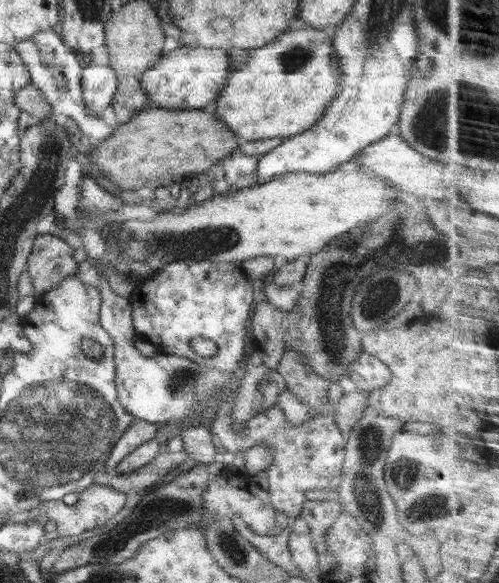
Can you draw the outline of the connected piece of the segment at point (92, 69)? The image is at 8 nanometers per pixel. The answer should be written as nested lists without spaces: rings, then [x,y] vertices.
[[[91,59],[84,61],[82,81],[82,98],[86,109],[99,117],[111,105],[118,86],[116,73],[109,64],[94,63]]]

